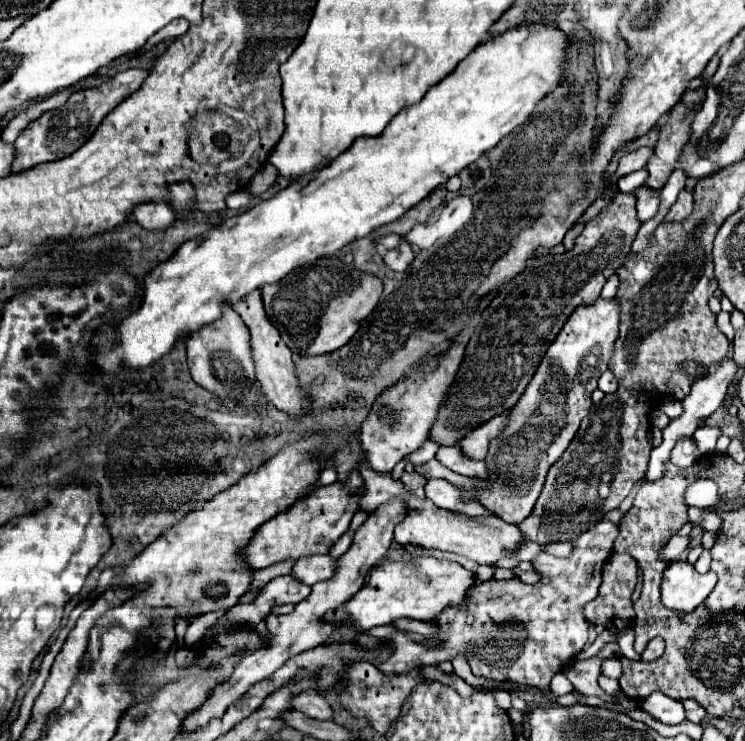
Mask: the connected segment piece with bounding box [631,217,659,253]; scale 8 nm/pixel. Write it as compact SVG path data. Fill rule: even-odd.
M652 218L642 224L637 232L631 250L636 253L642 252L649 244L649 237L654 233L659 225L657 218Z

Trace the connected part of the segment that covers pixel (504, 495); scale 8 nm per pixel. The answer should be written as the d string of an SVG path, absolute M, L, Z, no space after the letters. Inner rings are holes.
M597 298L593 304L581 304L581 308L573 310L545 352L529 388L525 388L521 400L513 406L507 428L489 446L485 462L489 466L489 480L495 484L487 490L463 490L469 498L479 498L485 508L509 524L519 524L531 514L547 470L565 452L591 408L591 392L613 358L617 332L617 298Z

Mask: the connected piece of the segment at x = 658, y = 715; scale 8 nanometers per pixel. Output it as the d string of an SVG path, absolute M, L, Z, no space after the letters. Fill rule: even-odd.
M653 692L641 702L641 708L647 710L655 720L663 724L679 724L685 720L685 708L681 702L665 696L663 692Z

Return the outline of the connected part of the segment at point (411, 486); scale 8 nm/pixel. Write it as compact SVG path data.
M403 472L403 474L401 474L401 482L407 486L407 490L409 490L413 496L425 496L425 494L423 494L425 478L419 476L417 472Z

